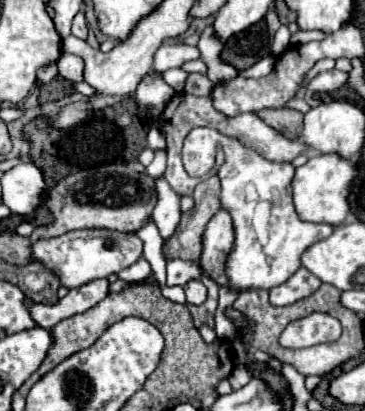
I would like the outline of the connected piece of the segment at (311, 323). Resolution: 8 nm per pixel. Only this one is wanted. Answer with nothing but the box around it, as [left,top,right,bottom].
[280,313,342,349]

